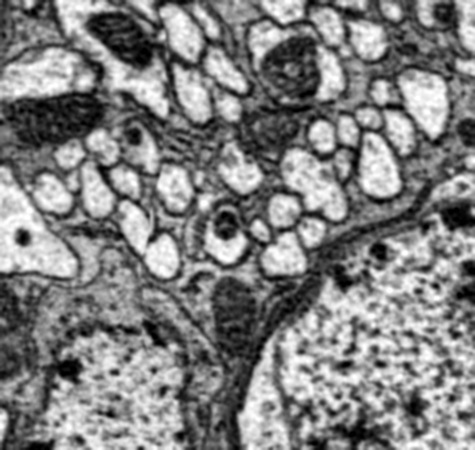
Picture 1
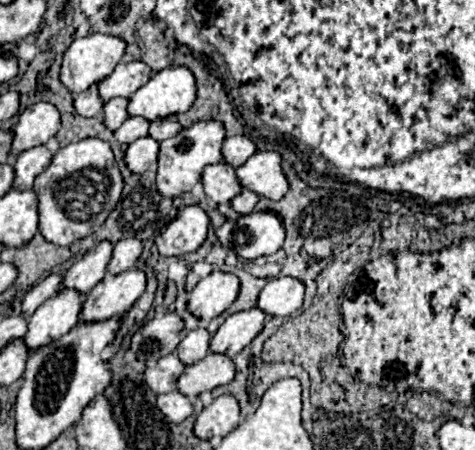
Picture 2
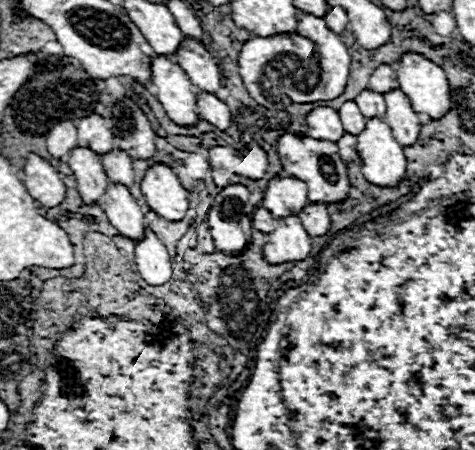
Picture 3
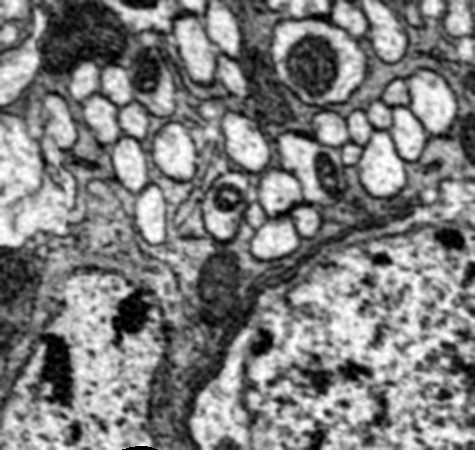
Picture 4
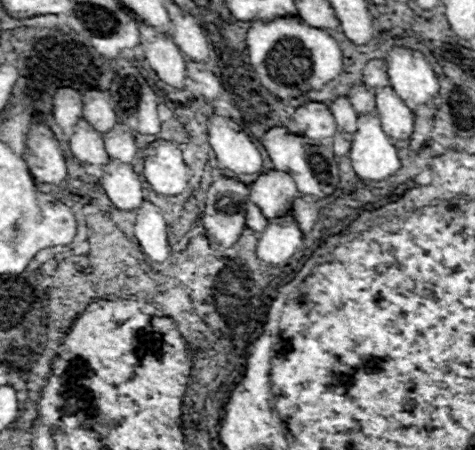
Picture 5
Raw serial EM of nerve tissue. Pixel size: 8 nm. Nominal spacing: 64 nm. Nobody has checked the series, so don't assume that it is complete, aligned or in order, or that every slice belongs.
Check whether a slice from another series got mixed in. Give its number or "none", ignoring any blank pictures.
none

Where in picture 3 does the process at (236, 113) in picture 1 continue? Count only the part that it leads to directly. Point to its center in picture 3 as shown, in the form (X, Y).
(211, 107)

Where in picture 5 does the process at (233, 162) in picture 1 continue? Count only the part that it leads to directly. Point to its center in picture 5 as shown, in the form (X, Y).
(233, 147)

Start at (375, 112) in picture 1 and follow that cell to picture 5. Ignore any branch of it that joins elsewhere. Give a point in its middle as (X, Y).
(363, 99)

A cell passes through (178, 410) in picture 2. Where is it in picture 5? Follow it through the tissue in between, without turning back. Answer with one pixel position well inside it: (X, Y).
(68, 103)

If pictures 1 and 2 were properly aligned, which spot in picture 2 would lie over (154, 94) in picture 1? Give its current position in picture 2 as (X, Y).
(109, 329)

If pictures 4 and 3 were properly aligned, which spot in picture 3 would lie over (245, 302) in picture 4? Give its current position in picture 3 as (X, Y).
(266, 302)

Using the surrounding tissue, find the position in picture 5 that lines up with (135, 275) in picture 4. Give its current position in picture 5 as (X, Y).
(148, 302)

